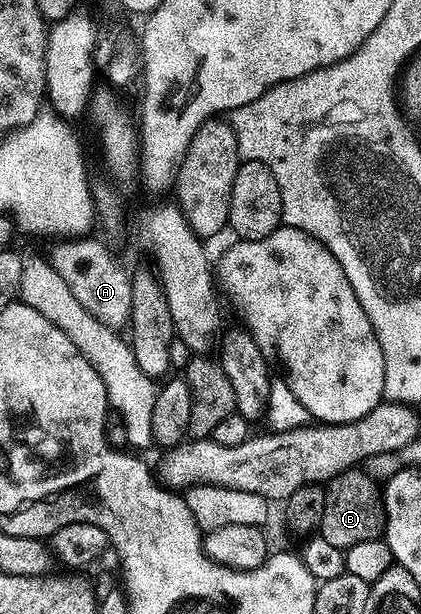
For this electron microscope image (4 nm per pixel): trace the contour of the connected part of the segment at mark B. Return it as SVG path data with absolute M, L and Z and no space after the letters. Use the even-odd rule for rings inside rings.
M350 470L332 477L326 485L325 514L321 514L318 535L329 542L329 546L347 549L357 546L357 542L380 539L385 528L381 488L363 470Z

